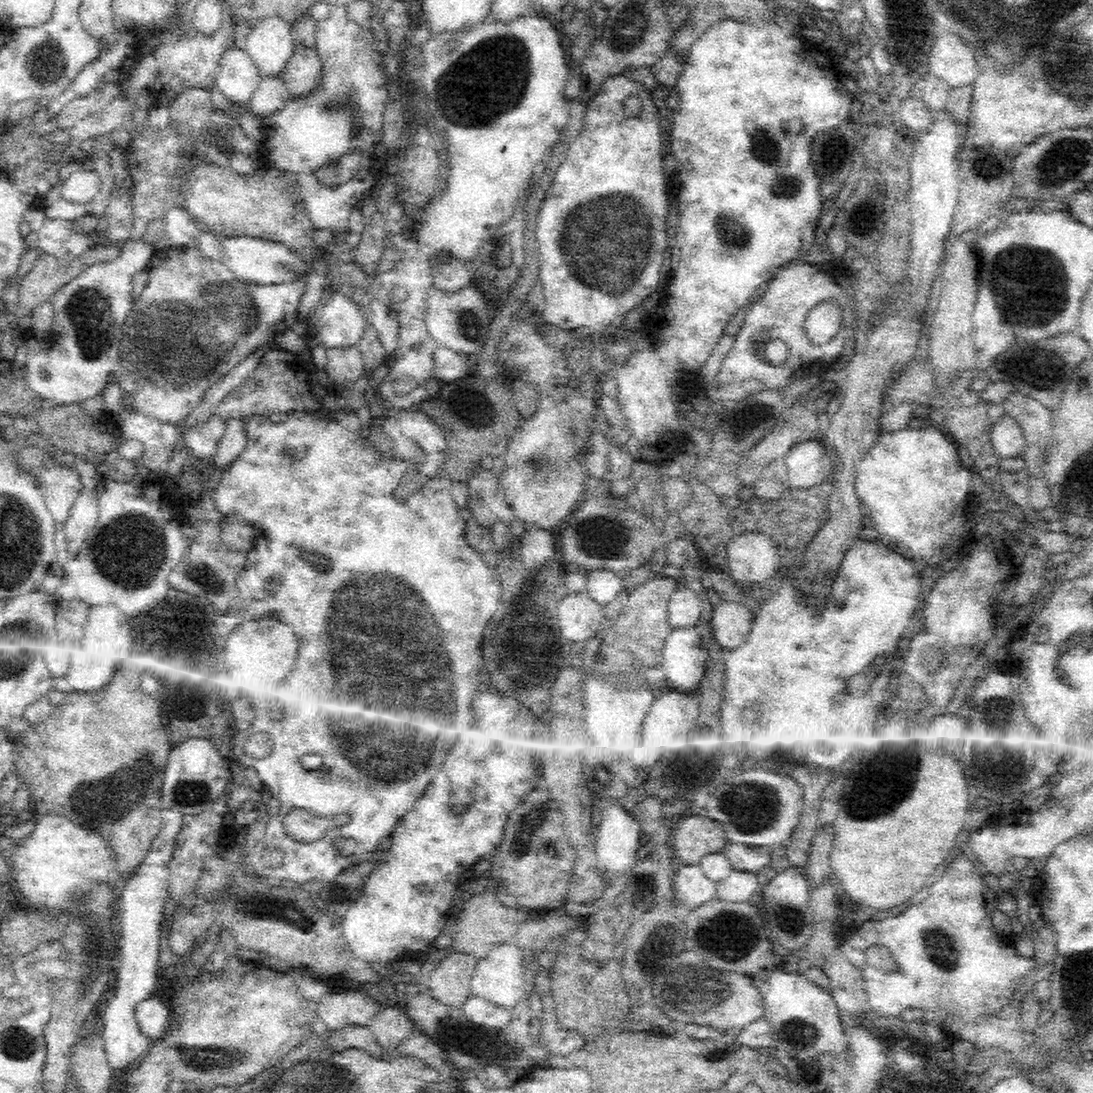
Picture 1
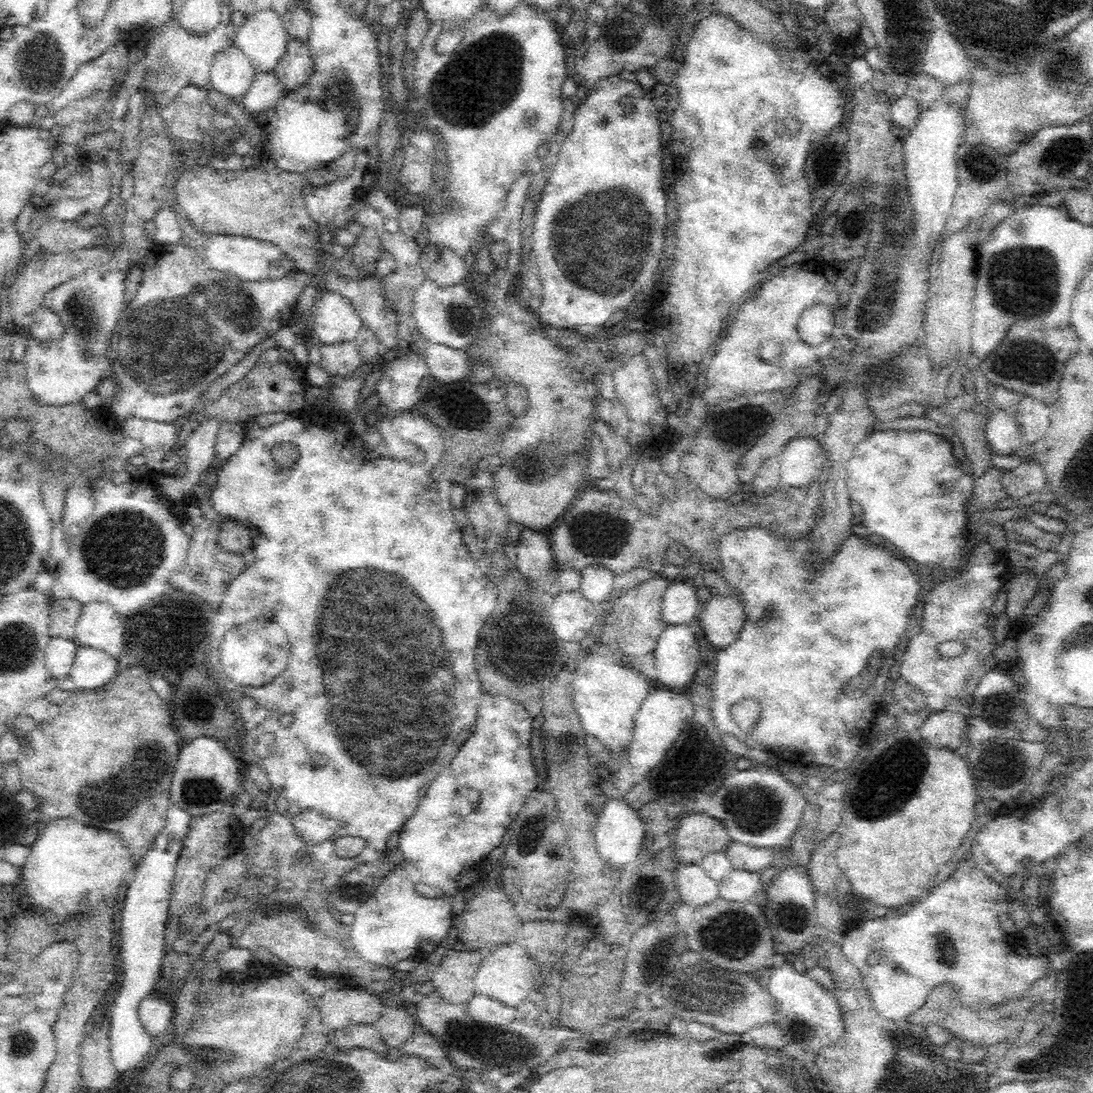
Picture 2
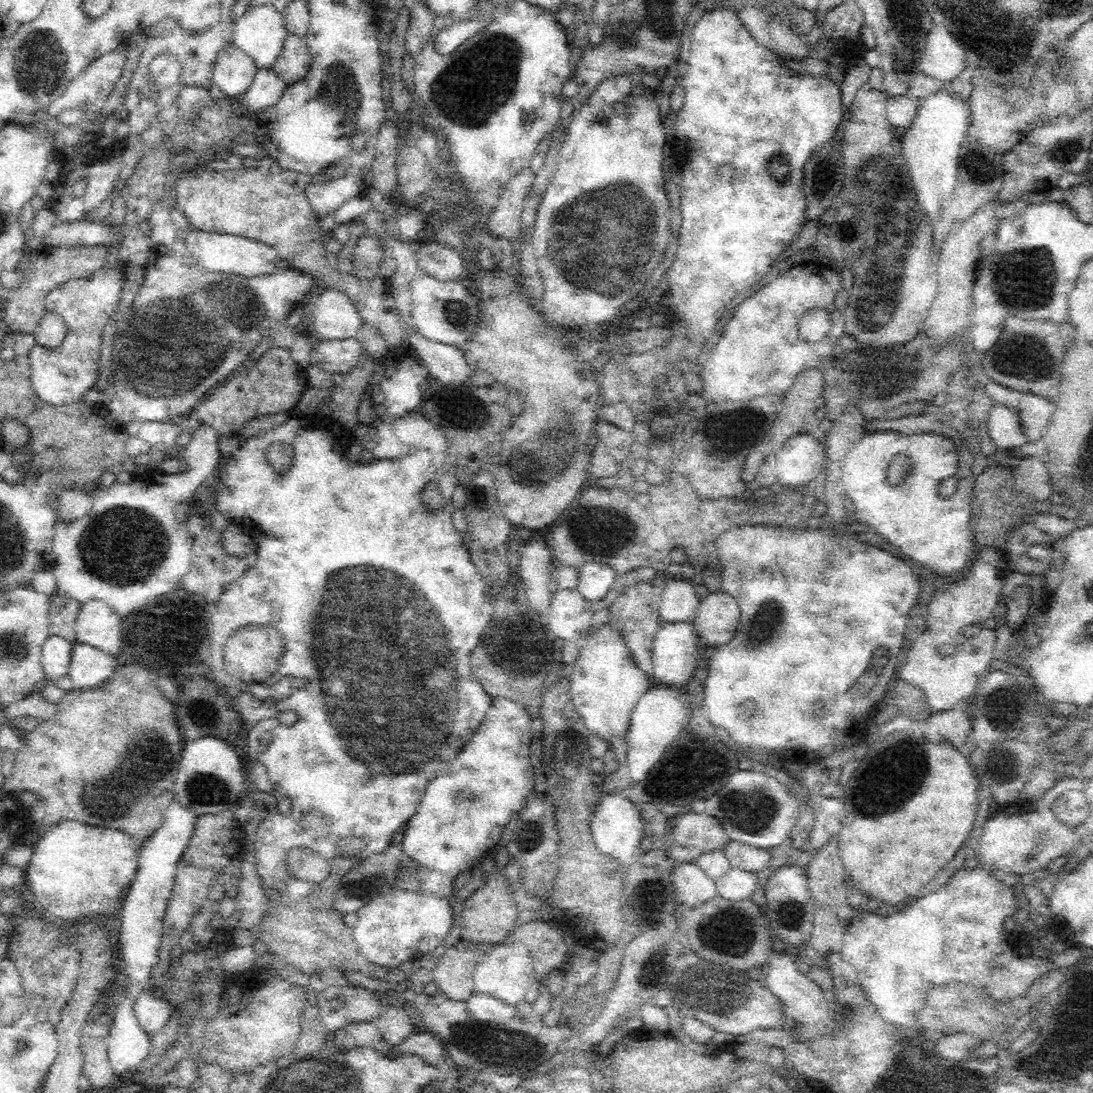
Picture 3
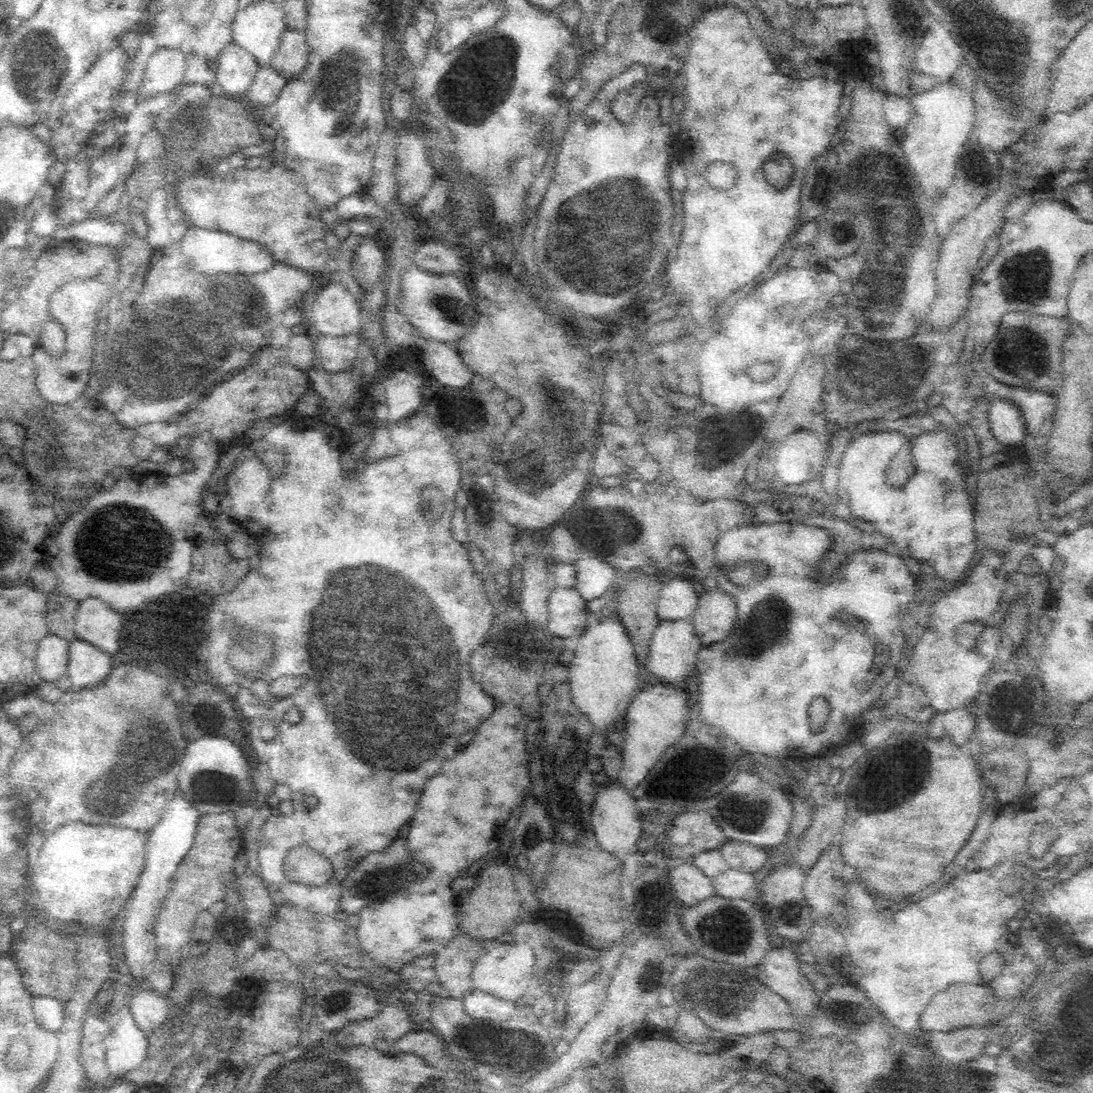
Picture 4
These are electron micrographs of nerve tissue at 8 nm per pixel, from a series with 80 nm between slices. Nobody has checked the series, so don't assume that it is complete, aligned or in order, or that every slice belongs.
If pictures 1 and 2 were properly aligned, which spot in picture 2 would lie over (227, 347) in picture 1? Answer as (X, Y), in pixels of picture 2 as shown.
(222, 347)

